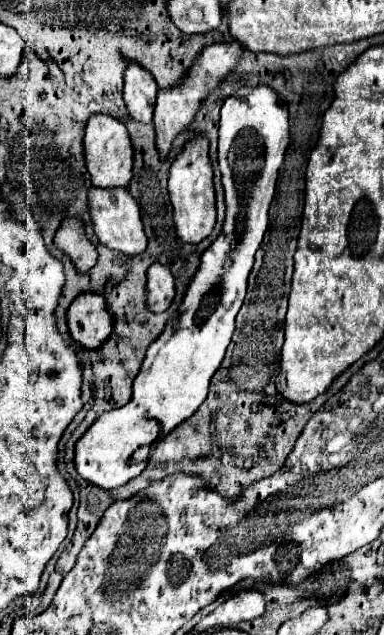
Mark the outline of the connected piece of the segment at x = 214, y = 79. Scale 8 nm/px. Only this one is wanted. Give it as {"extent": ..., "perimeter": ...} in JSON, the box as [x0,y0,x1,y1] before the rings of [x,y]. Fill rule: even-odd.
{"extent":[154,41,244,159],"perimeter":[[[236,41],[232,43],[212,43],[202,49],[202,53],[196,57],[196,63],[188,67],[188,75],[184,75],[184,83],[180,87],[168,87],[158,91],[158,101],[154,109],[154,127],[156,127],[156,145],[160,151],[160,159],[166,159],[174,139],[192,125],[196,111],[200,109],[200,103],[204,101],[204,95],[210,95],[234,69],[240,61],[240,55],[244,53],[244,47]]]}

